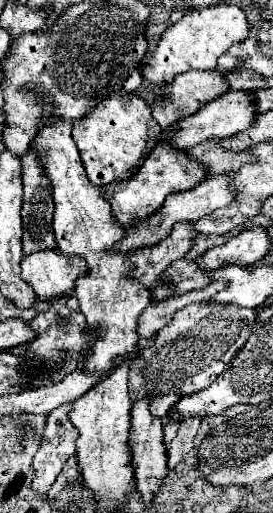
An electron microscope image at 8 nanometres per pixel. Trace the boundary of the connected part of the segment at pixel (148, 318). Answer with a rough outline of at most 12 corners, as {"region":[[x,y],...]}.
{"region":[[210,283],[188,295],[150,303],[138,317],[138,335],[150,339],[174,311],[210,299],[222,287]]}

